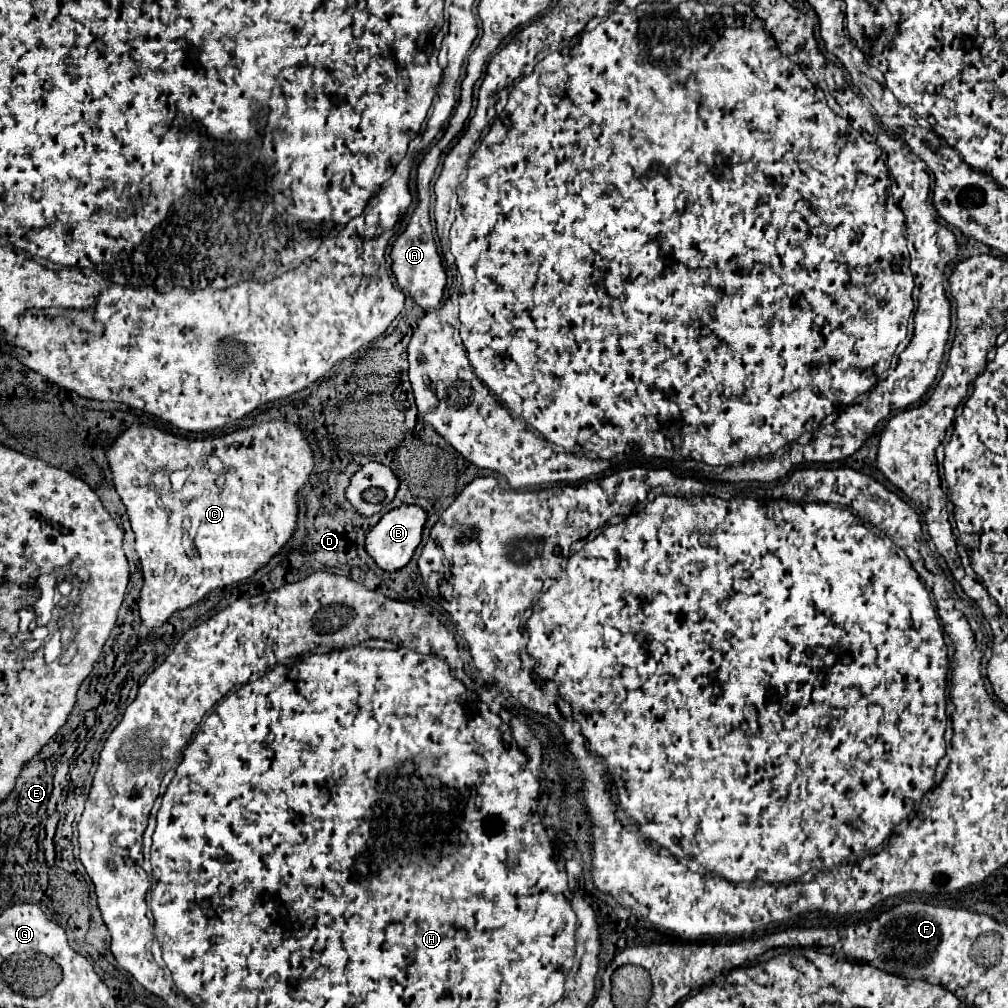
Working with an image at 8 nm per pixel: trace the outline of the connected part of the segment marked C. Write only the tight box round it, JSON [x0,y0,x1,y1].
[106,421,314,635]

